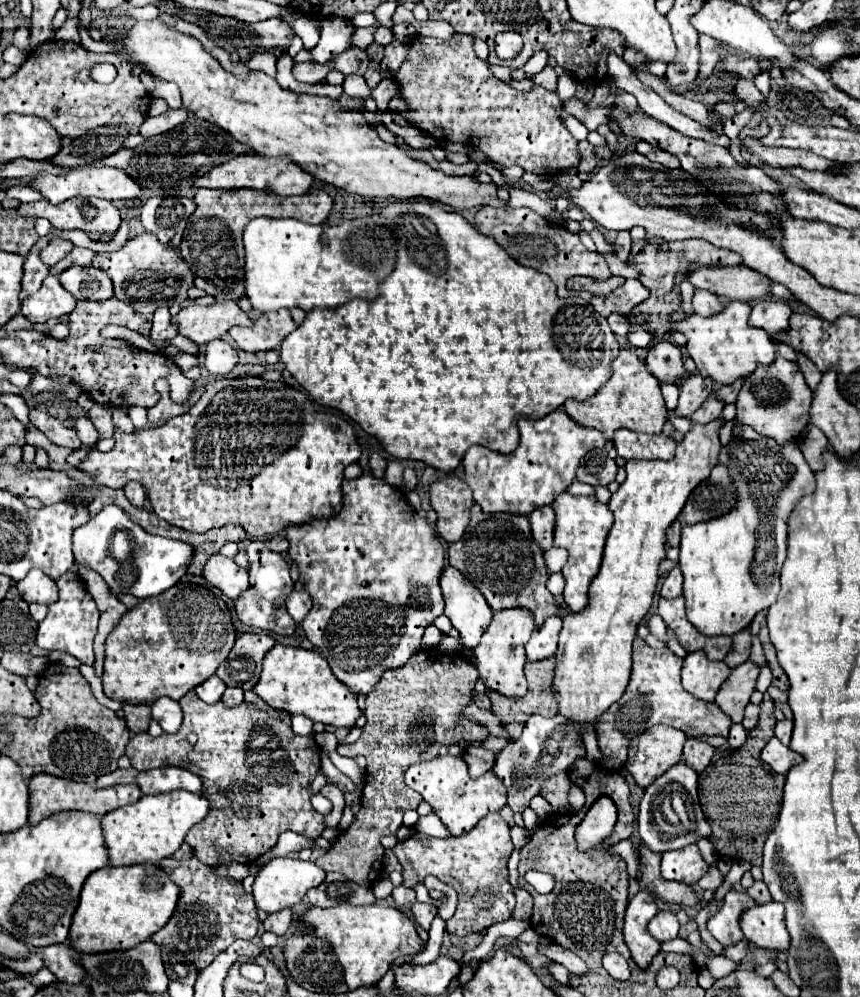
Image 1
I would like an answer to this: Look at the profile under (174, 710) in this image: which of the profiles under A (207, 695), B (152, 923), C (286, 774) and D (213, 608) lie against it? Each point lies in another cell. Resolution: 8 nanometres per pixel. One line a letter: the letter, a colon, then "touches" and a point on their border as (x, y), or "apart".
A: apart
B: apart
C: touches (182, 720)
D: touches (164, 696)

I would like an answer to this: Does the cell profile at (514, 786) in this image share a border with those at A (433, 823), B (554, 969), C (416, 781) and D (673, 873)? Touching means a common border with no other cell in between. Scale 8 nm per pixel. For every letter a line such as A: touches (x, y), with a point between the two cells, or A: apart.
A: apart
B: apart
C: touches (503, 784)
D: apart

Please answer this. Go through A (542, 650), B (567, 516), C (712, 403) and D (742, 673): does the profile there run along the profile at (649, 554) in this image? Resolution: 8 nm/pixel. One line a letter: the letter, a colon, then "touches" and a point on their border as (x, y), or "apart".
A: touches (557, 637)
B: touches (601, 560)
C: touches (705, 423)
D: apart

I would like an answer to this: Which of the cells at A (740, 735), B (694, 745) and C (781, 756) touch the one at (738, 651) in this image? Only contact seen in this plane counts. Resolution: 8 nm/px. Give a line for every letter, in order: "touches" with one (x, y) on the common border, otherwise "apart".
A: apart
B: apart
C: apart

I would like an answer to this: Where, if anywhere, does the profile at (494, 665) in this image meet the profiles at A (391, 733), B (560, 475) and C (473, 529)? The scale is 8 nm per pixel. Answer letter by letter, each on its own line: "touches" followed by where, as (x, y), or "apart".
A: touches (477, 670)
B: apart
C: touches (518, 608)

